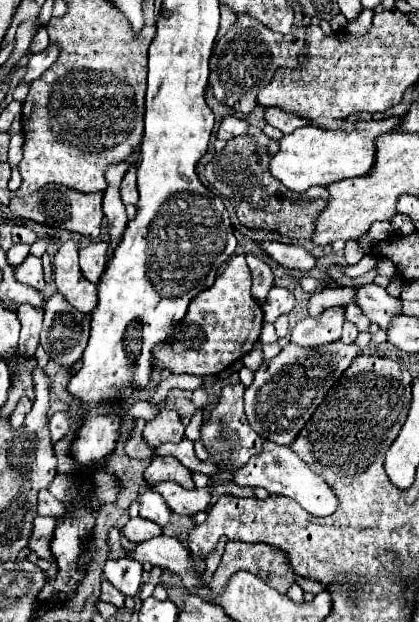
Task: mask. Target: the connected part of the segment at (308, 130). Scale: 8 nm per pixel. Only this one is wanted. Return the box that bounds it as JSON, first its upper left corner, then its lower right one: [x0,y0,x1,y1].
[271,117,401,193]

